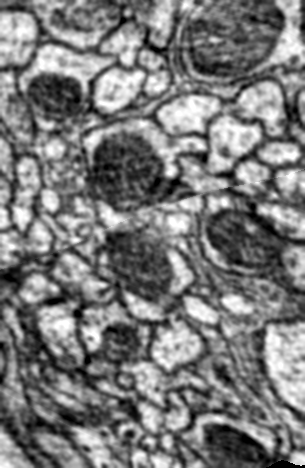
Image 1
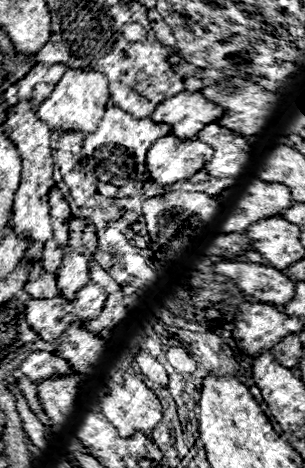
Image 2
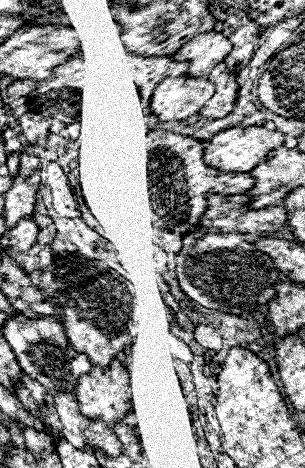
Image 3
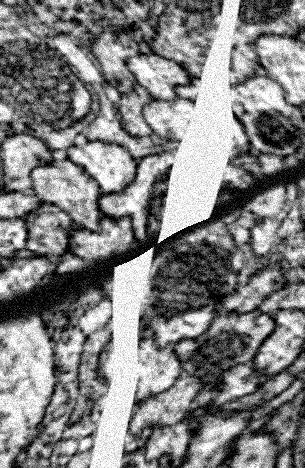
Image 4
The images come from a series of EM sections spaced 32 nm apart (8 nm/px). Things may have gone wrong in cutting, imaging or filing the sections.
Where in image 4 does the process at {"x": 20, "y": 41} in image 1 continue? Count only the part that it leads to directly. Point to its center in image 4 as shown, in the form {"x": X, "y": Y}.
{"x": 300, "y": 74}

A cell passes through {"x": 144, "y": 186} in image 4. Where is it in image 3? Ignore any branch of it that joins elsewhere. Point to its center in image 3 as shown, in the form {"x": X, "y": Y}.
{"x": 170, "y": 185}

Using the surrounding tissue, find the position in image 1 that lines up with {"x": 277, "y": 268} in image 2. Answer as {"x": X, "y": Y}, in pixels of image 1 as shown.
{"x": 295, "y": 205}

